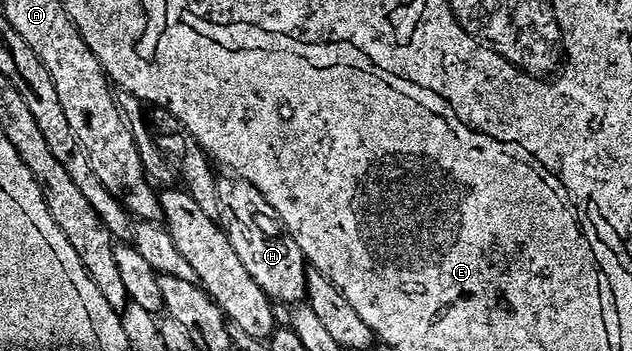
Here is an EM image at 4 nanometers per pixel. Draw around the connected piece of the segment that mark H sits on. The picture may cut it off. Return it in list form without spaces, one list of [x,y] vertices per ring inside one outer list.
[[[237,177],[218,179],[216,185],[216,205],[218,218],[216,220],[223,233],[232,241],[232,249],[236,249],[236,257],[240,257],[244,269],[260,289],[275,304],[301,304],[306,298],[306,272],[308,264],[302,255],[300,245],[287,233],[279,222],[276,209],[264,201],[264,193],[256,189],[246,179]]]

